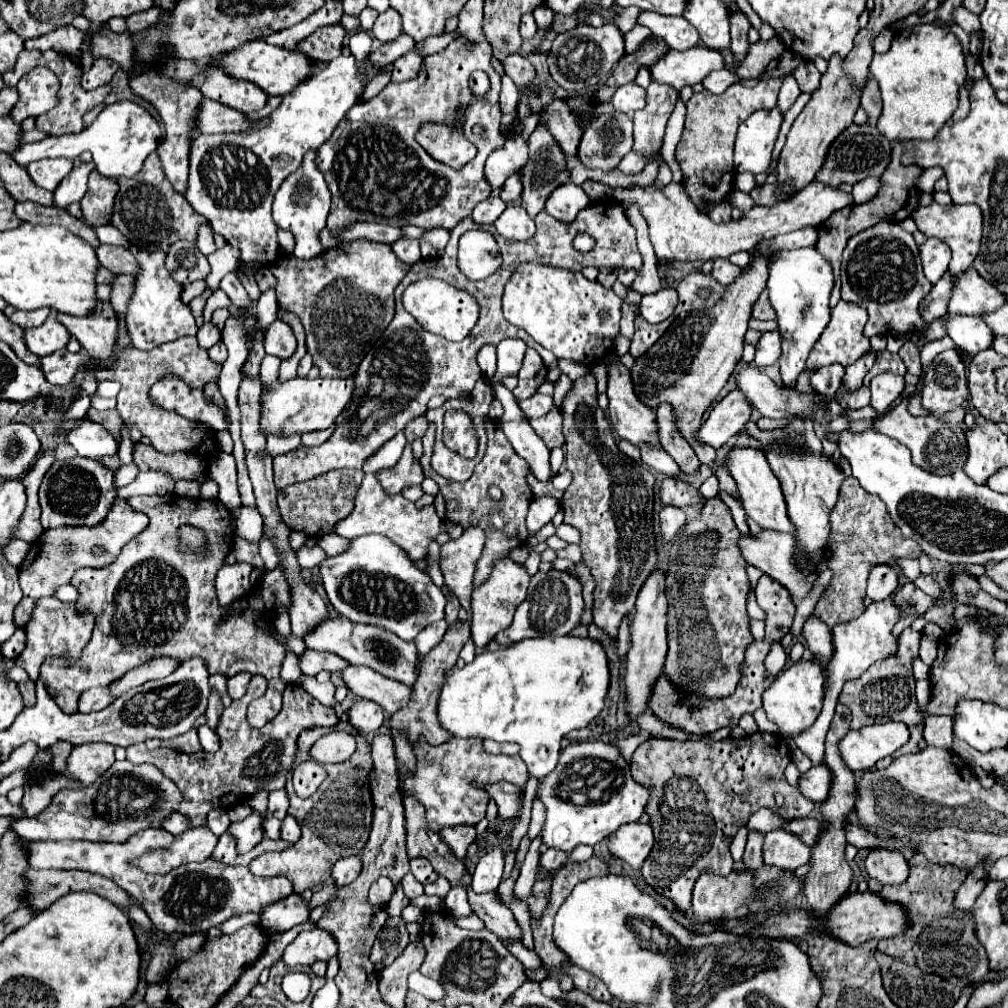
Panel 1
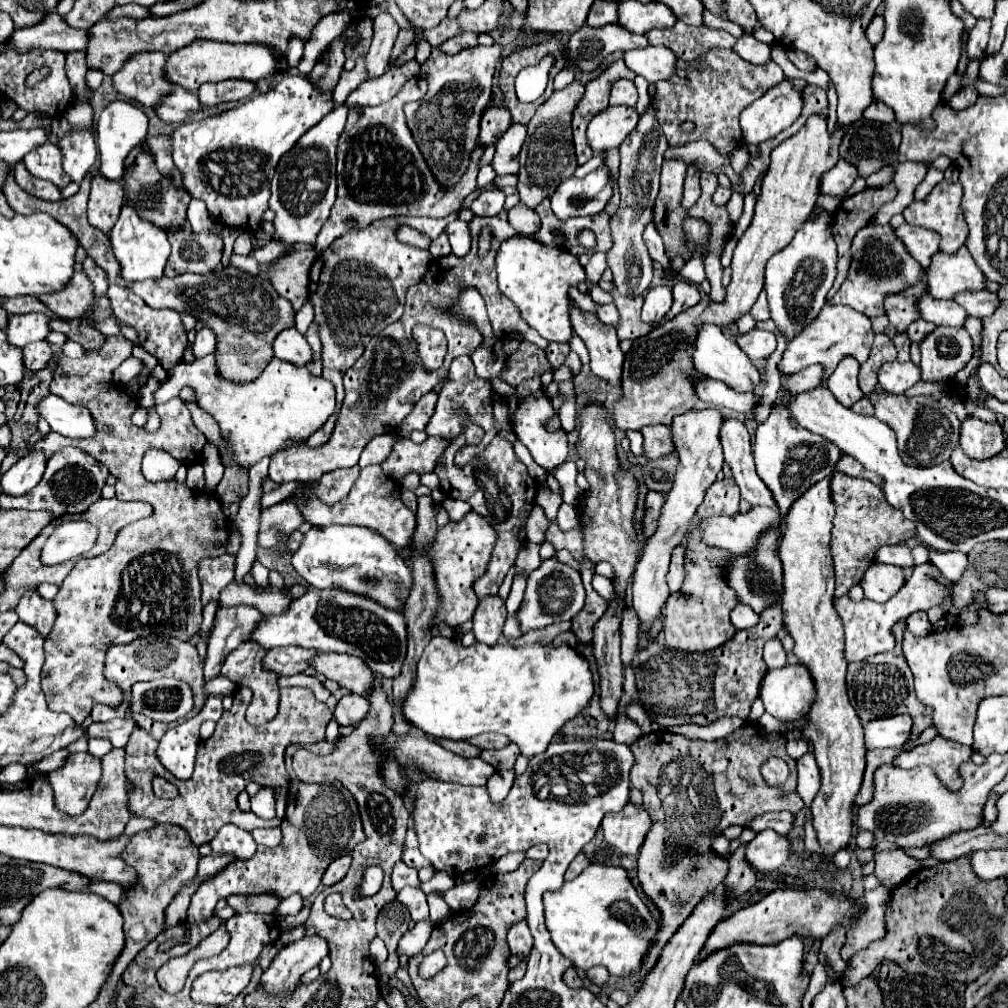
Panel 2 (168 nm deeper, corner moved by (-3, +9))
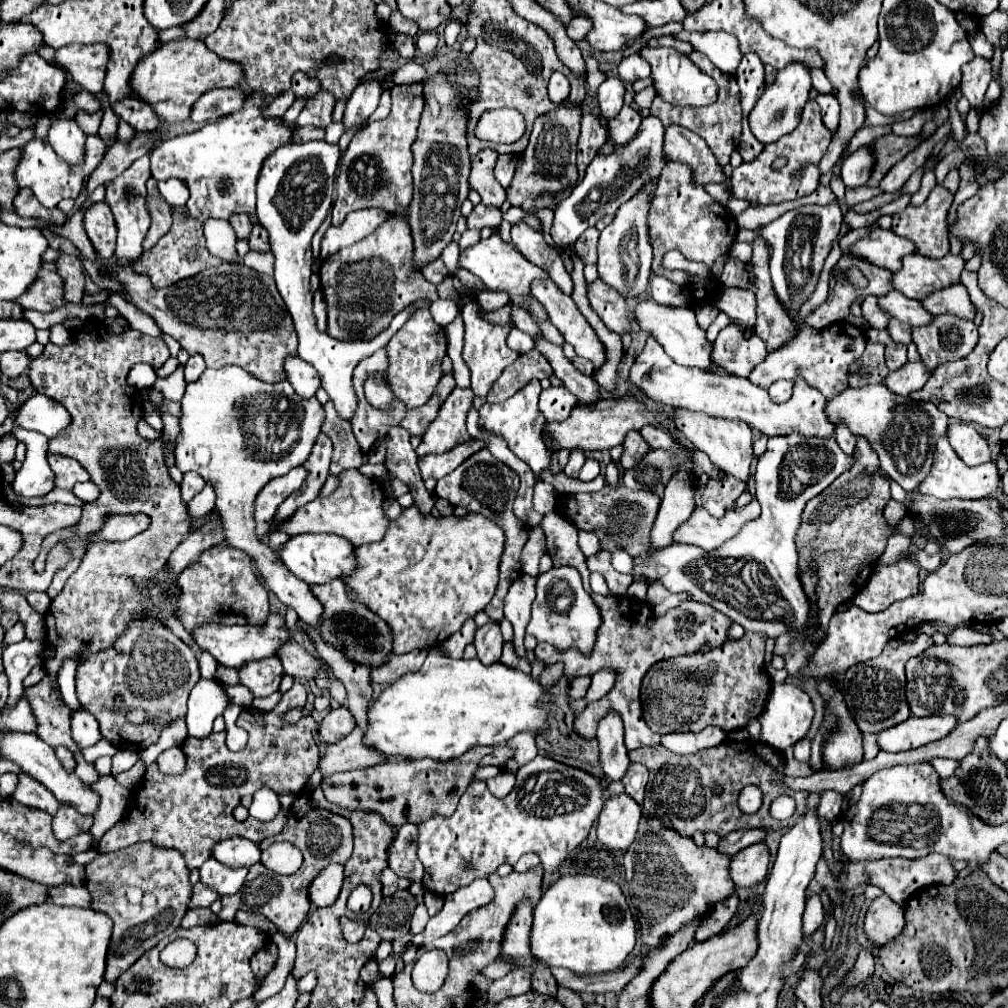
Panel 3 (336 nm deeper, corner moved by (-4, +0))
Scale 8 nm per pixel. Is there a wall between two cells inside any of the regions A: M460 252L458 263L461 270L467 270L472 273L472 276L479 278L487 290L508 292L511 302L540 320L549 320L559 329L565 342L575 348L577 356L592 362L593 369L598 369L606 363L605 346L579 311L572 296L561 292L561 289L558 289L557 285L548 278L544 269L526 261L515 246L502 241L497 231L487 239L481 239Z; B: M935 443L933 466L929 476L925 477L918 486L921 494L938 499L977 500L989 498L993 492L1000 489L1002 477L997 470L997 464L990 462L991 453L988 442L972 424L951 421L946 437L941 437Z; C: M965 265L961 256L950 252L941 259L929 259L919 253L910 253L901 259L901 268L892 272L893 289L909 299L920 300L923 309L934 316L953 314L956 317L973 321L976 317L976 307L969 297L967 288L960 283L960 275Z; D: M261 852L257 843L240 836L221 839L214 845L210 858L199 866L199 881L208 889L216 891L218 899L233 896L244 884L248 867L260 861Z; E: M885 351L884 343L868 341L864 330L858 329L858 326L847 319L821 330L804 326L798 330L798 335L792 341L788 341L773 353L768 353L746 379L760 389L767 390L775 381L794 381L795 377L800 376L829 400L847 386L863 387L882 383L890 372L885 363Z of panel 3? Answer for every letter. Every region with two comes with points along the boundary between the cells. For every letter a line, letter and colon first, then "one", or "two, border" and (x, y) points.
A: two, border (547, 278), (535, 279), (529, 289), (548, 319)
B: two, border (946, 437), (952, 450), (967, 465), (989, 462)
C: two, border (959, 282), (950, 284), (945, 288), (939, 288), (920, 300)
D: two, border (210, 857), (214, 857), (222, 864), (231, 868), (239, 866), (247, 868)
E: two, border (868, 341), (864, 345), (865, 348), (861, 356), (847, 369), (847, 382), (849, 385)

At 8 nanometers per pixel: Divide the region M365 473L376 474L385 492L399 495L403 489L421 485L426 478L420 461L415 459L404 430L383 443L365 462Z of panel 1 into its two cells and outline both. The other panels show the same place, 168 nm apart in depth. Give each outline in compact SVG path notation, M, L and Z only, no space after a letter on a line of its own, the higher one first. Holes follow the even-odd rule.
M401 430L393 439L389 439L386 443L383 443L371 457L365 462L366 474L377 474L383 469L389 469L395 467L395 464L399 462L399 458L403 454L403 449L408 441L406 441L404 430Z
M409 442L405 445L403 454L399 458L399 462L395 464L395 467L383 469L376 476L381 482L384 491L391 495L399 495L403 489L412 487L415 484L420 486L421 482L426 478L420 461L413 456Z

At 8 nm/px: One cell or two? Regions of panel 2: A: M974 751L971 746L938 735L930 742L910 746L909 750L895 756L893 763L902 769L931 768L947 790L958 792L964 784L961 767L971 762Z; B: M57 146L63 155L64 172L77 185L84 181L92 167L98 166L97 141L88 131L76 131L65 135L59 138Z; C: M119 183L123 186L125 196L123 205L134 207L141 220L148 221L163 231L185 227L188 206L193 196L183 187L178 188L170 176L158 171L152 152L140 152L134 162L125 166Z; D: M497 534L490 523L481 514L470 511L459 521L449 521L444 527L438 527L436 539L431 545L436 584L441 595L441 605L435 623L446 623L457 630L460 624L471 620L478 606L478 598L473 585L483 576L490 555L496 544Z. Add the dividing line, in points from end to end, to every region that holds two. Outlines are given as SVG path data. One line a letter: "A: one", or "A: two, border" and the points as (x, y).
A: one
B: one
C: one
D: one

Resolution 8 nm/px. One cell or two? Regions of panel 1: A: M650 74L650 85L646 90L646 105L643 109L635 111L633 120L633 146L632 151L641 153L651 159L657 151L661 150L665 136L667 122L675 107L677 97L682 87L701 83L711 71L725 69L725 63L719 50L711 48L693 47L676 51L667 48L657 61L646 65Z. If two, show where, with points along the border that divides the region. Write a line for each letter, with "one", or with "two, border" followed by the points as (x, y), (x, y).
A: two, border (650, 82), (655, 81), (660, 84), (669, 85), (678, 92)

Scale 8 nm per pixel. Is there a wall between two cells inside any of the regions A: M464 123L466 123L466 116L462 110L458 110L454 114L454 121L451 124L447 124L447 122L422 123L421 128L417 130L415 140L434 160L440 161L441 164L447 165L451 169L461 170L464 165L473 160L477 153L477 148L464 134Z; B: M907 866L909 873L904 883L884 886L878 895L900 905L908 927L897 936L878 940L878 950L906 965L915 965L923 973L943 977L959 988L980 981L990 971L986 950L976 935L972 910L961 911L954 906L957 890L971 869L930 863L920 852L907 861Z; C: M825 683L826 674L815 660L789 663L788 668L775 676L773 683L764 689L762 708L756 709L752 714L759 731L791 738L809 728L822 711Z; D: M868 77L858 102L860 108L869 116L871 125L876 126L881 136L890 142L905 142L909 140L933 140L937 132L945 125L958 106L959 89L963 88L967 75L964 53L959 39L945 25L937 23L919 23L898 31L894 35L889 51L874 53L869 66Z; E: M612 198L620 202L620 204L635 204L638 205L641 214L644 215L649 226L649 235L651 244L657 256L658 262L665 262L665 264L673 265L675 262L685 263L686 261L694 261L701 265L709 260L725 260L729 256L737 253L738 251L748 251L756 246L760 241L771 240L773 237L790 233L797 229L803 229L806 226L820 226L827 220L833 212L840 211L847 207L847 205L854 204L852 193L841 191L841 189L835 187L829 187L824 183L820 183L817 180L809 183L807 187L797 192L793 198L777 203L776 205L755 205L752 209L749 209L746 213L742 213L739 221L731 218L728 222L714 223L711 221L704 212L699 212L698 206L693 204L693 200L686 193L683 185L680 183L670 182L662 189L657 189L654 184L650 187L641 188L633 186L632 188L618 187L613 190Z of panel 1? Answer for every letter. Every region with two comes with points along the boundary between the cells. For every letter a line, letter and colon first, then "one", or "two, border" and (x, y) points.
A: one
B: one
C: two, border (762, 707), (765, 715), (777, 728), (778, 733)
D: two, border (870, 76), (877, 83), (881, 100), (881, 111), (875, 122), (876, 125)
E: one

